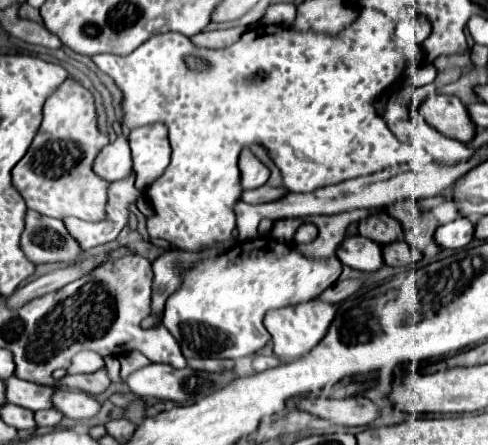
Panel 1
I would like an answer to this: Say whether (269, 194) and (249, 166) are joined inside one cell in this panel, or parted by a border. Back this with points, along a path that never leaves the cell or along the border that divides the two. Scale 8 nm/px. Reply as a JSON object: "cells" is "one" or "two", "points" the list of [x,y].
{"cells":"two","points":[[244,190],[257,189],[258,187],[263,187],[265,184],[267,184]]}

